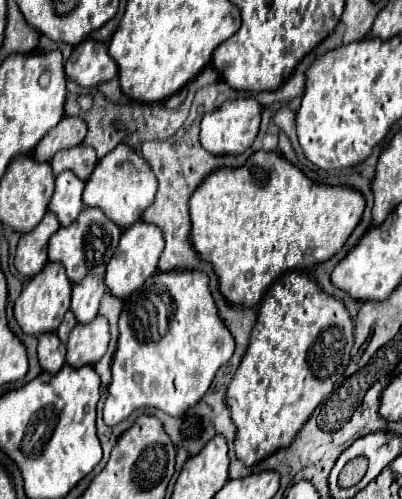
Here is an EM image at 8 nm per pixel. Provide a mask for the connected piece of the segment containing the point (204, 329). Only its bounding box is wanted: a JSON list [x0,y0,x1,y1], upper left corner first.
[104,270,234,426]

